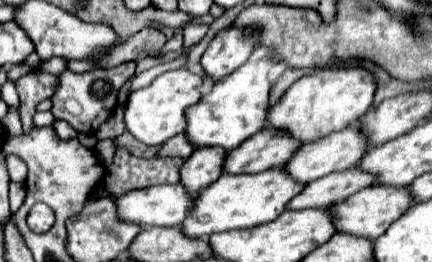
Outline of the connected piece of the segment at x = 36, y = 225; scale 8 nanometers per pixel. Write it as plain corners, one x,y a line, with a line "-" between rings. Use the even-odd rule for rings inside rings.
35,204
27,216
27,224
33,232
47,232
55,224
55,214
47,204

